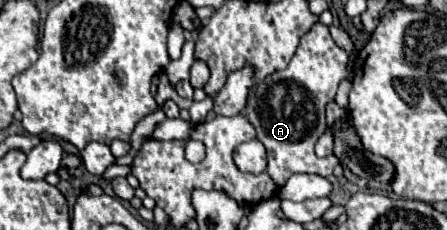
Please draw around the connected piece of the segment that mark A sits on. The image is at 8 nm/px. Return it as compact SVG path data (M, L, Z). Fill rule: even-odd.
M316 23L302 39L290 61L282 71L274 71L264 81L258 81L246 101L244 115L256 131L256 139L266 147L268 153L268 175L278 187L284 187L294 173L316 173L330 177L338 165L336 157L320 159L314 153L314 145L324 135L326 105L334 101L340 81L348 75L348 53L340 49L326 25Z

